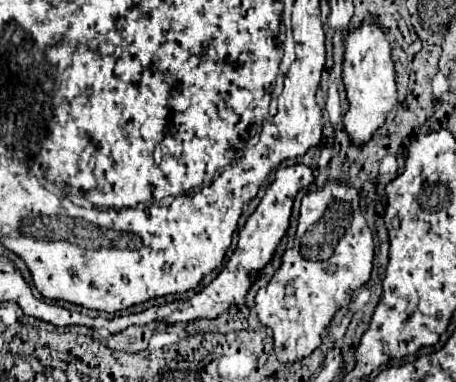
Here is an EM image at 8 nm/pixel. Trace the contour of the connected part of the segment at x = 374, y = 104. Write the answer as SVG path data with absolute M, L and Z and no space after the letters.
M361 22L345 34L345 62L343 62L343 82L349 100L349 112L343 116L345 132L355 144L365 144L373 132L383 126L387 114L397 104L395 90L395 70L391 60L391 46L375 22Z

